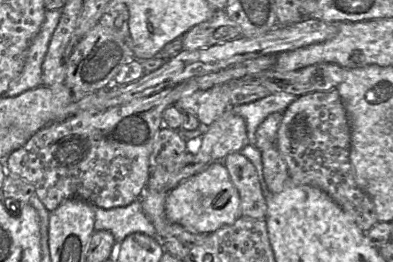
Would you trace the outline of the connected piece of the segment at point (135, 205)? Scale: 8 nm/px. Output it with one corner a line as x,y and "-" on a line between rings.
137,199
125,207
102,209
94,207
95,232
107,230
119,245
127,236
133,233
142,233
152,238
157,238
156,230
145,215
141,200

